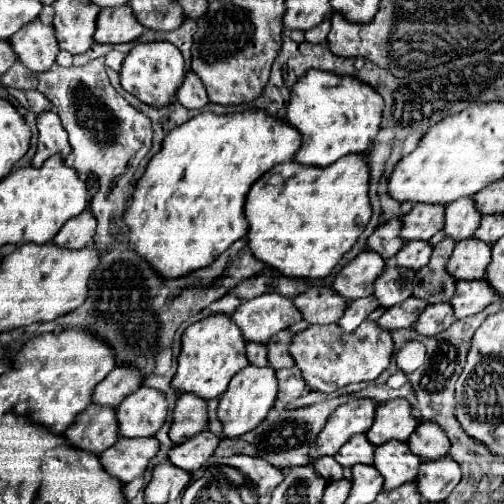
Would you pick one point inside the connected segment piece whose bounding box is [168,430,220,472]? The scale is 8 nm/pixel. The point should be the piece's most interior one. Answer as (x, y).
(191, 455)

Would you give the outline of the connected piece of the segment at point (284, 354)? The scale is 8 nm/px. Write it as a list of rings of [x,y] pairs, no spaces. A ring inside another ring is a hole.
[[[284,330],[284,332],[278,332],[276,336],[272,336],[272,340],[266,342],[266,348],[268,348],[268,364],[274,370],[294,366],[290,354],[288,354],[290,340],[292,340],[292,332],[290,330]]]

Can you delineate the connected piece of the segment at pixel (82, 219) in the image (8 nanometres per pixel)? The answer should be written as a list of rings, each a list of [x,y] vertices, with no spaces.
[[[82,212],[80,216],[68,220],[52,242],[56,246],[78,250],[92,242],[94,232],[96,232],[96,218],[92,216],[92,212]]]

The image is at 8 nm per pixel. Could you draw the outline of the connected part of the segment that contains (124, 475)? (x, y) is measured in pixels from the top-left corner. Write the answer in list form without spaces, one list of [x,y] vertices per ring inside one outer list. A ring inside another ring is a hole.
[[[118,438],[114,446],[100,454],[100,464],[110,476],[118,478],[122,484],[128,484],[144,474],[148,462],[156,456],[158,448],[160,444],[156,438],[144,440]]]

